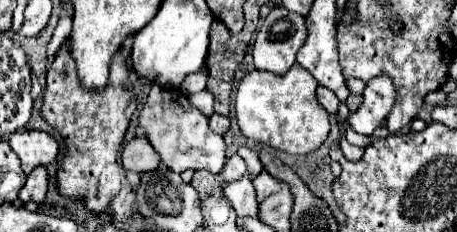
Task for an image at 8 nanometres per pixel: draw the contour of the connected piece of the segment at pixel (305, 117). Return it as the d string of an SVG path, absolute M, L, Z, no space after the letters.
M295 63L285 75L275 75L269 71L251 71L243 77L235 97L237 123L245 137L257 139L261 143L269 143L275 149L293 155L305 155L323 145L329 135L329 115L319 105L315 97L317 81L305 71L299 63Z

